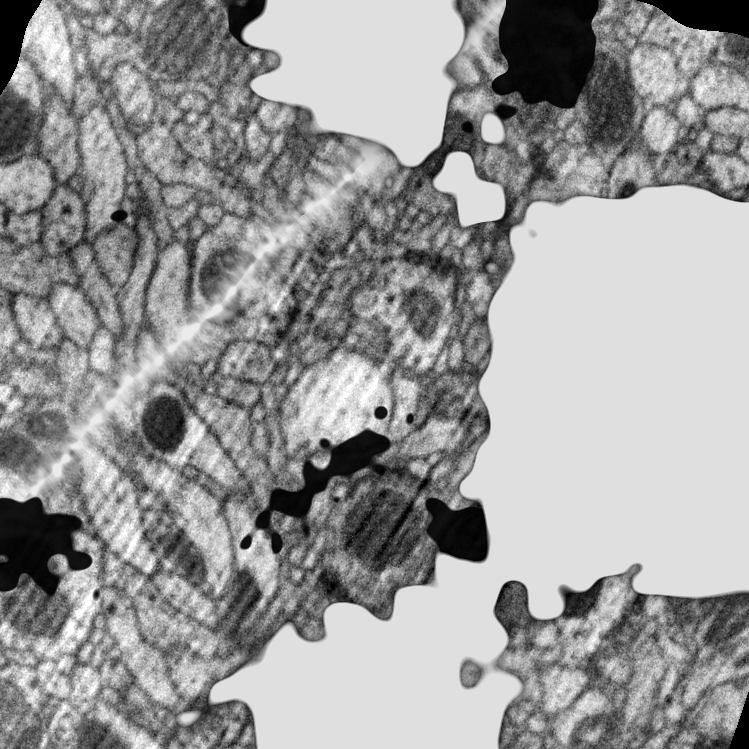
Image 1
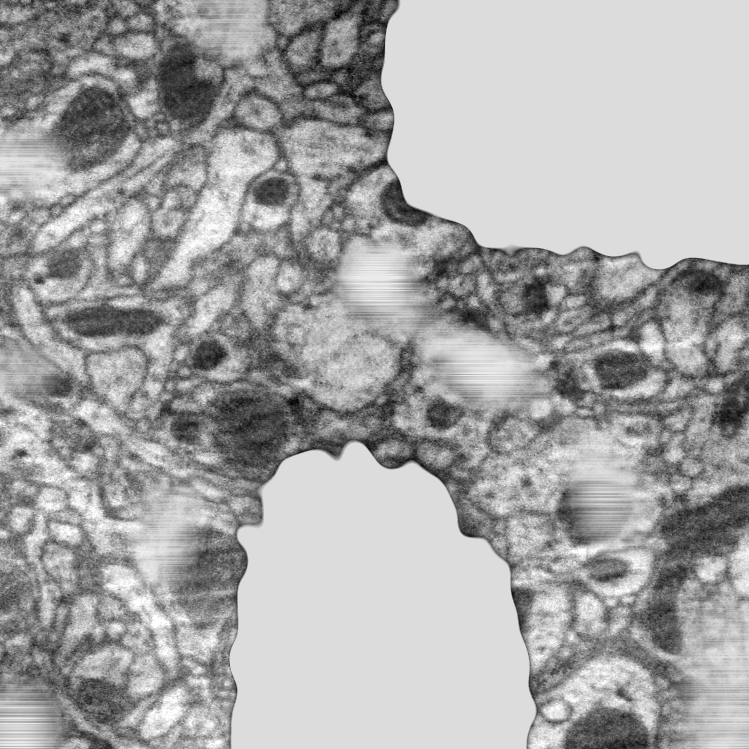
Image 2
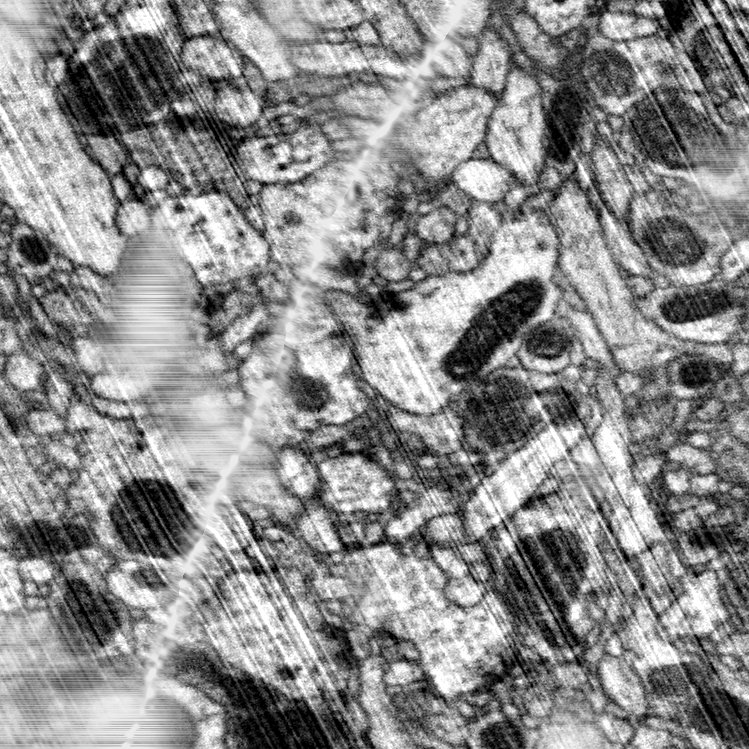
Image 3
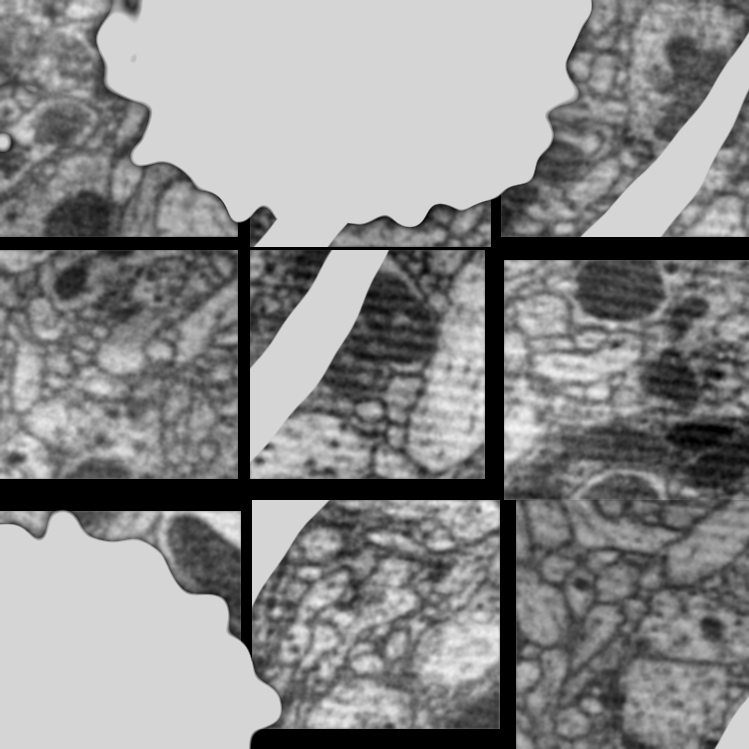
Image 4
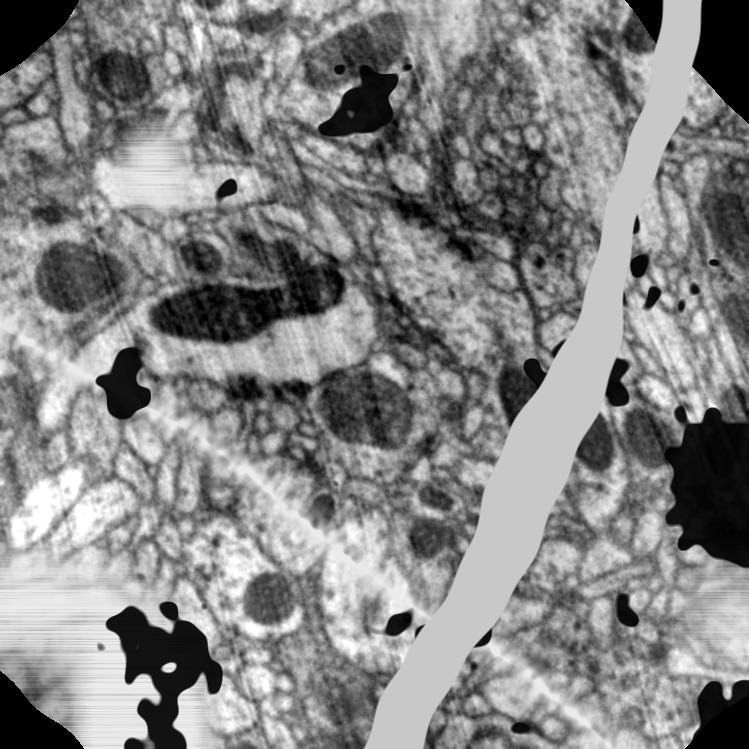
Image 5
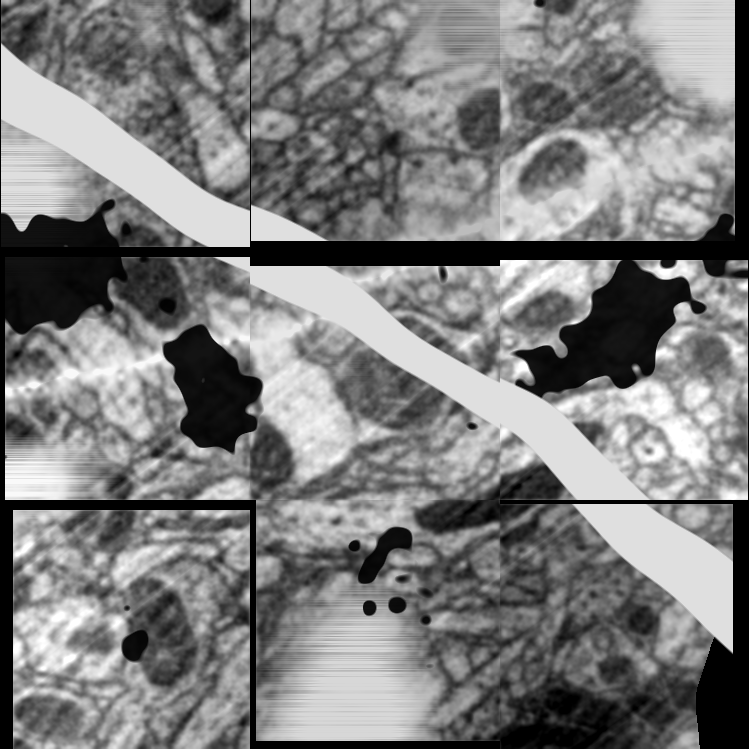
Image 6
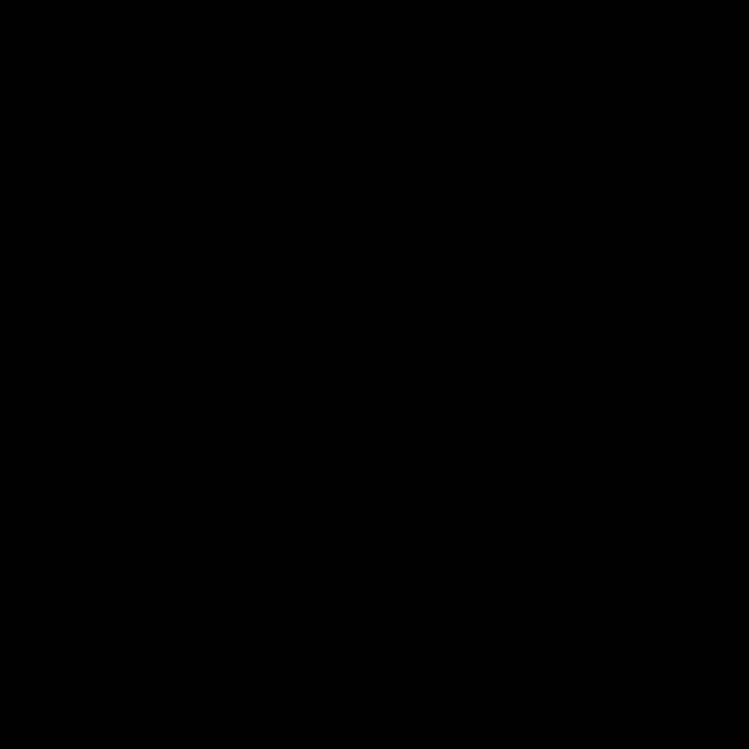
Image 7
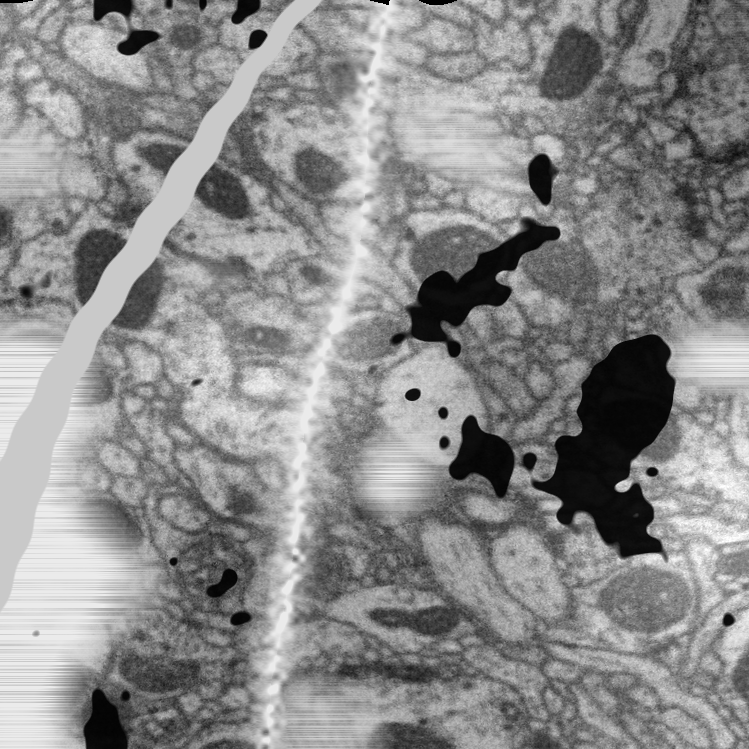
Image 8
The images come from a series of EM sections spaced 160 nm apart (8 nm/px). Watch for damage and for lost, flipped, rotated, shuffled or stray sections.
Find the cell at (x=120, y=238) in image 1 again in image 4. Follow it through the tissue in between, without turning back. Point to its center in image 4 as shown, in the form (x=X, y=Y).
(x=619, y=581)

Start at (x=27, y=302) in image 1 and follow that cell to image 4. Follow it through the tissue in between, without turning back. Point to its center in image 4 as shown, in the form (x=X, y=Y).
(x=560, y=562)

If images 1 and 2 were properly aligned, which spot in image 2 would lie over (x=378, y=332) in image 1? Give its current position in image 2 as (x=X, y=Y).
(x=427, y=371)

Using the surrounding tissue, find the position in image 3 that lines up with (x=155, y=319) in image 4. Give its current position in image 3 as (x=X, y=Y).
(x=94, y=336)

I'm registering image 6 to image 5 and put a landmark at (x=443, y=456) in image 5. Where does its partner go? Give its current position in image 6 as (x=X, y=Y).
(x=513, y=375)

